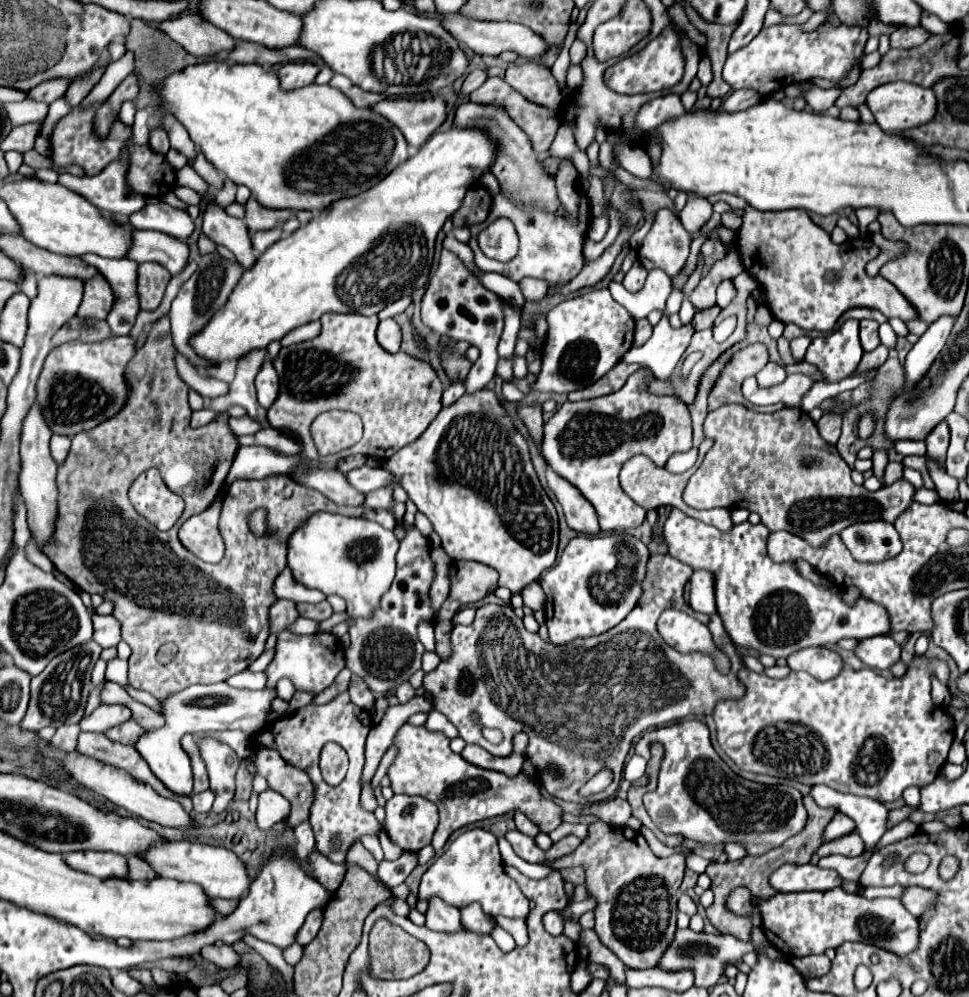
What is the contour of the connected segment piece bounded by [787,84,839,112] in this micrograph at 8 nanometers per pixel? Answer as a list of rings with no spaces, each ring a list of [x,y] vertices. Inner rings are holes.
[[[813,84],[809,90],[801,90],[801,88],[795,88],[795,86],[787,88],[787,98],[789,98],[789,100],[795,100],[797,96],[803,96],[805,102],[807,102],[807,106],[809,106],[813,112],[823,112],[823,110],[827,110],[827,108],[833,106],[833,102],[835,102],[837,96],[839,96],[839,90],[837,90],[837,88],[825,90],[825,88],[819,88],[819,86],[815,86],[815,84]]]

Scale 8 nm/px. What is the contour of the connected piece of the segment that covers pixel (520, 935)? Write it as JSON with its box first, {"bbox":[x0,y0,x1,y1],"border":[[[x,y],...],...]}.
{"bbox":[495,916,529,946],"border":[[[497,916],[495,920],[497,920],[497,924],[503,930],[507,930],[513,936],[513,940],[517,942],[517,946],[525,946],[527,944],[529,938],[527,938],[527,924],[525,924],[525,920],[507,920],[503,916]]]}

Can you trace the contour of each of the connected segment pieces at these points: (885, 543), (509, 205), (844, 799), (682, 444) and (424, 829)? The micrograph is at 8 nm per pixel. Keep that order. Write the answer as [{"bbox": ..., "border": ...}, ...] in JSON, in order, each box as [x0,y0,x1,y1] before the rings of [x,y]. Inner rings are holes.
[{"bbox":[841,520,901,562],"border":[[[875,520],[871,524],[853,524],[841,532],[843,542],[857,562],[883,562],[901,552],[901,540],[893,524]]]},{"bbox":[469,158,591,286],"border":[[[563,158],[557,174],[553,176],[555,186],[557,186],[557,198],[559,204],[563,208],[563,216],[561,214],[551,214],[545,212],[541,206],[537,204],[515,204],[513,200],[509,200],[505,194],[497,194],[493,198],[491,204],[491,212],[487,216],[485,222],[479,224],[469,224],[469,248],[473,250],[473,258],[475,258],[475,266],[483,272],[496,272],[519,282],[523,276],[533,276],[533,278],[543,278],[549,282],[549,286],[557,286],[557,284],[565,284],[571,278],[575,278],[581,268],[585,266],[583,262],[583,242],[587,238],[587,230],[591,224],[591,210],[589,210],[589,200],[585,196],[585,192],[581,188],[577,188],[577,180],[579,180],[579,172],[573,164],[571,158]],[[495,218],[509,218],[513,220],[517,234],[519,234],[519,254],[509,260],[509,262],[499,262],[487,258],[477,242],[477,232],[483,230],[483,226],[491,224]]]},{"bbox":[809,786,889,850],"border":[[[813,786],[809,794],[813,796],[813,800],[819,806],[823,806],[823,808],[835,806],[839,812],[853,818],[859,834],[863,836],[863,840],[867,844],[867,850],[871,846],[875,846],[875,842],[887,830],[889,810],[879,800],[861,798],[861,796],[847,796],[847,794],[835,792],[833,788],[827,788],[827,786]]]},{"bbox":[543,366,691,532],"border":[[[641,366],[631,378],[625,382],[625,386],[613,394],[583,400],[583,402],[565,402],[557,408],[557,412],[545,422],[545,434],[543,434],[543,456],[551,470],[555,470],[559,476],[569,480],[597,510],[599,524],[603,532],[613,530],[627,530],[637,528],[645,522],[645,508],[635,504],[621,488],[619,484],[619,470],[621,466],[635,454],[645,454],[653,460],[669,460],[675,452],[685,452],[691,448],[691,418],[685,402],[677,402],[671,396],[659,396],[649,392],[649,376],[651,370],[647,366]]]},{"bbox":[385,796,439,852],"border":[[[393,796],[385,804],[385,832],[405,852],[419,852],[431,844],[439,816],[437,808],[419,796]]]}]

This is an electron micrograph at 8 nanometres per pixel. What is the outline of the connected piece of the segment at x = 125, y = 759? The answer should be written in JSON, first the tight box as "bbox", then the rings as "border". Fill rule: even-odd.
{"bbox":[77,732,193,812],"border":[[[81,732],[79,740],[77,740],[77,752],[81,752],[83,756],[95,758],[99,762],[105,764],[113,764],[115,768],[123,768],[125,772],[129,772],[135,780],[143,782],[143,784],[151,784],[161,796],[167,796],[171,800],[181,802],[181,806],[191,812],[193,810],[193,802],[191,796],[181,796],[171,792],[163,782],[157,780],[157,776],[149,770],[147,762],[139,756],[139,752],[135,752],[133,746],[121,744],[121,742],[113,742],[109,740],[105,734],[95,734],[95,732]]]}

